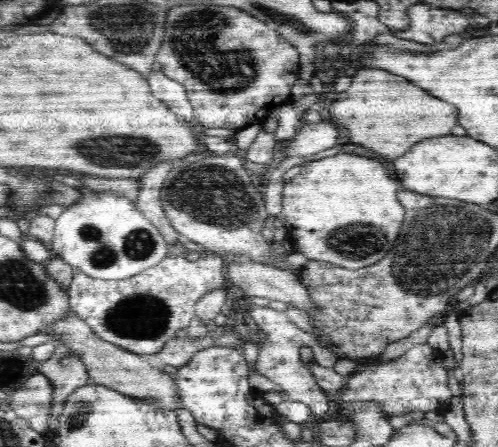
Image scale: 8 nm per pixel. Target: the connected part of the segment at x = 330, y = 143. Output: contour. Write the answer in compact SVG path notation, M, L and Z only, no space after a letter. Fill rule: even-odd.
M325 117L318 123L304 123L283 153L289 157L310 157L334 147L337 143L338 125Z

